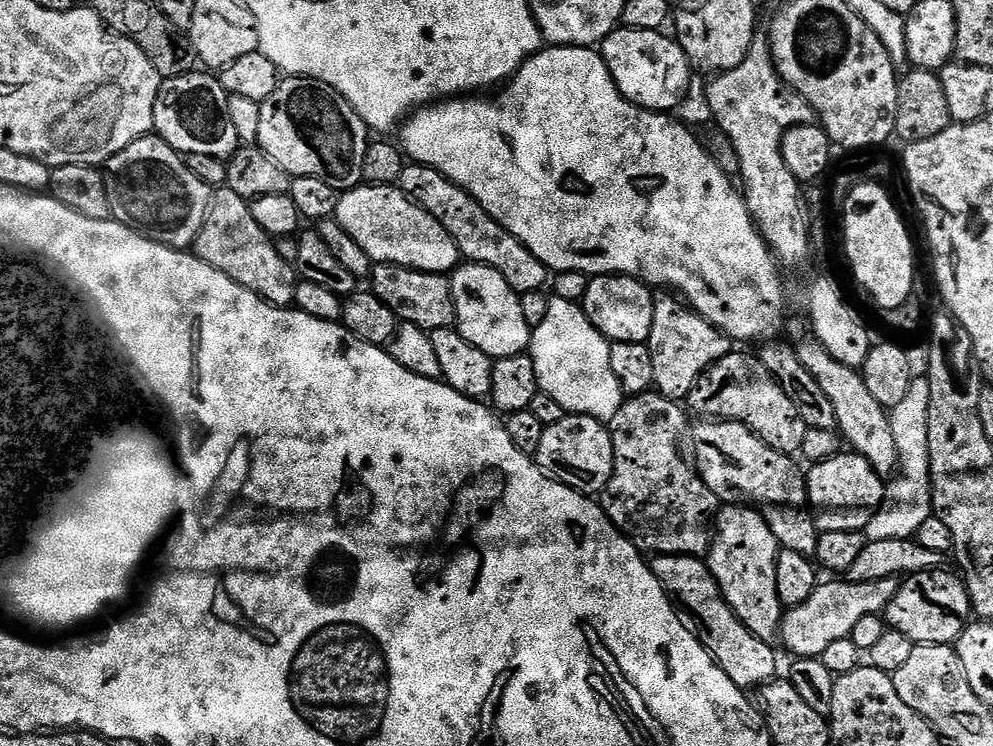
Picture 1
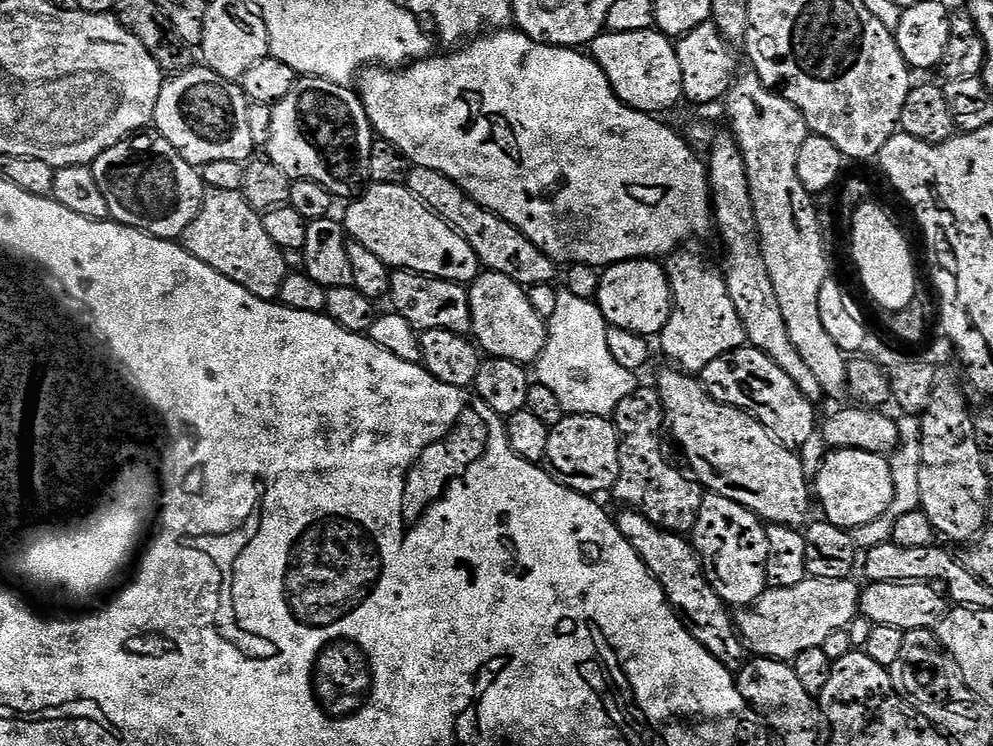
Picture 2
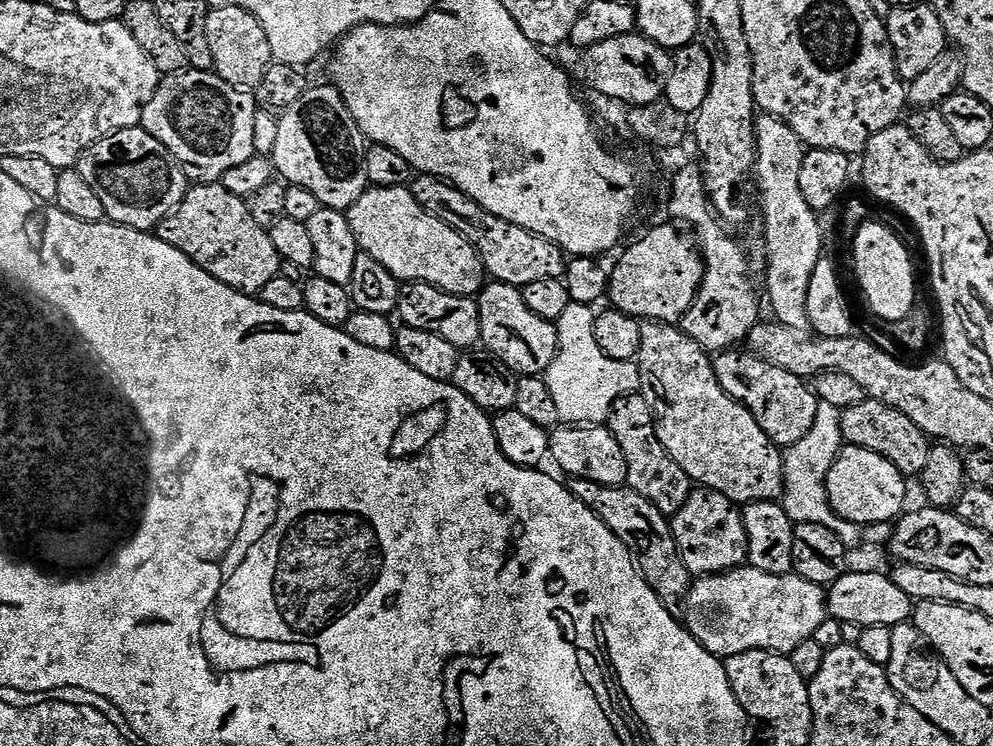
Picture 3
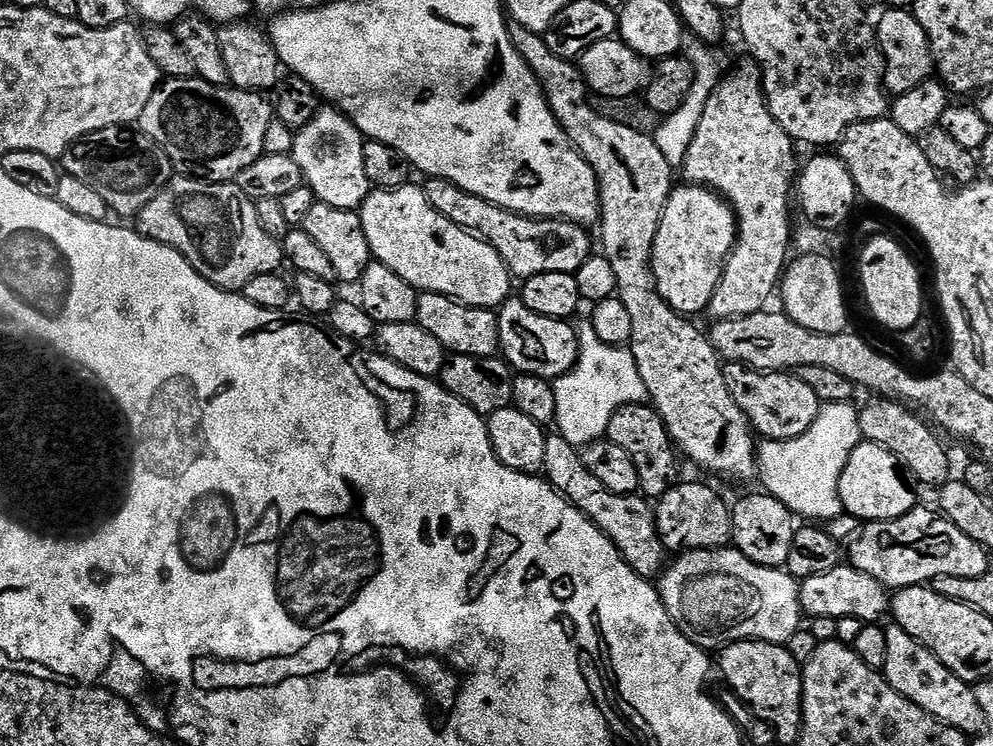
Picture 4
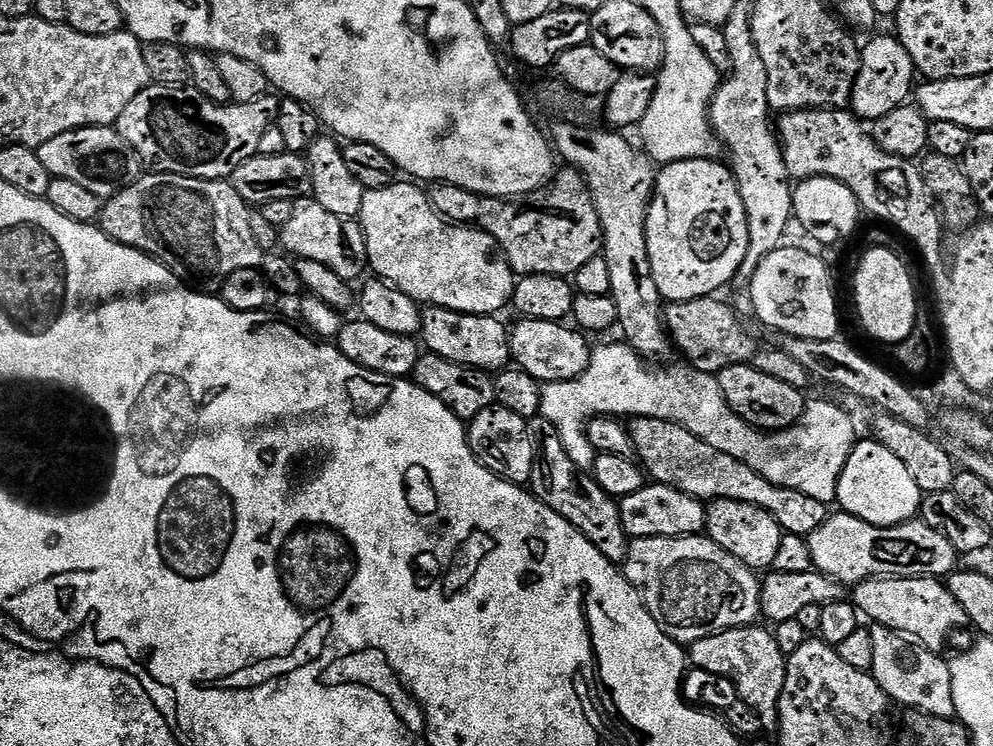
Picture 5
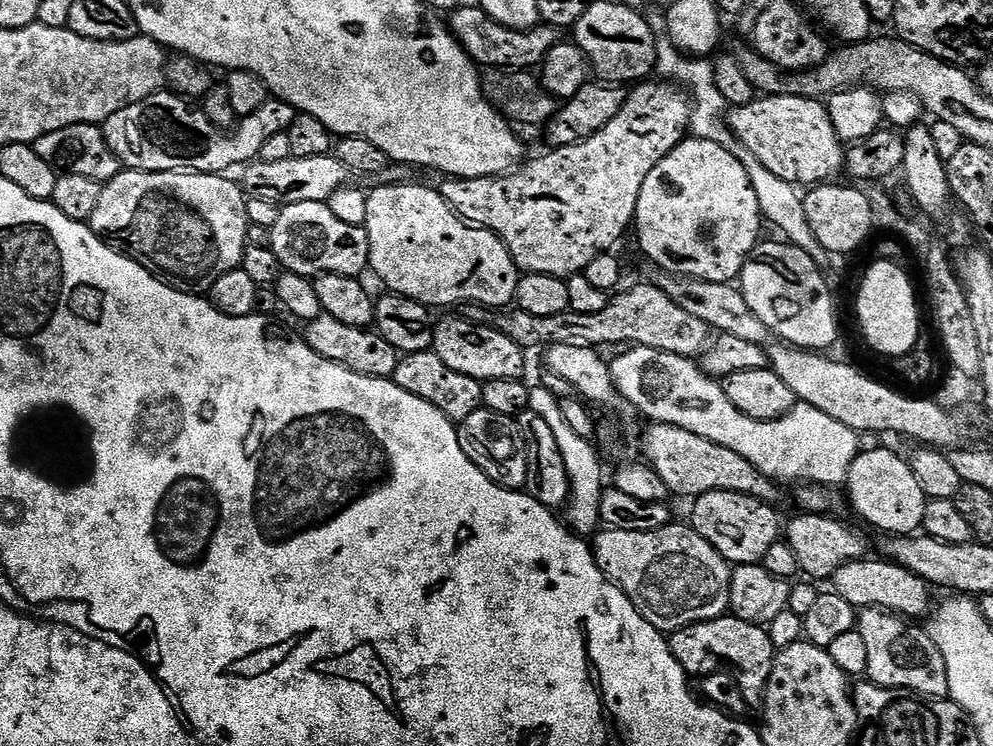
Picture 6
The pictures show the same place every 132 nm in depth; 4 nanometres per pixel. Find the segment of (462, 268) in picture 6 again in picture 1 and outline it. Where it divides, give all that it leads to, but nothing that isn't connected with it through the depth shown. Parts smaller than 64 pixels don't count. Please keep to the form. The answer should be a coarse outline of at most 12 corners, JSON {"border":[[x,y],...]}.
{"border":[[399,187],[341,195],[334,219],[376,264],[448,274],[451,234]]}

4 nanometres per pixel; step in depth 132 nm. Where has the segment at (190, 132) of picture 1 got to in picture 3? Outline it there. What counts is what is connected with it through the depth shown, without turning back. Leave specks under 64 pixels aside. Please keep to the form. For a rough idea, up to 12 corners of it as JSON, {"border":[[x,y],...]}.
{"border":[[215,71],[165,75],[142,126],[214,184],[257,155],[258,100]]}

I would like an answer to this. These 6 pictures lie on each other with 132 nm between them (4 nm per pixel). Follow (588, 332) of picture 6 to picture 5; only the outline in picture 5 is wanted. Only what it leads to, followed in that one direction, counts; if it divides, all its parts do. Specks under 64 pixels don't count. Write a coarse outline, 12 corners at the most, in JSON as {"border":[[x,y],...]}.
{"border":[[716,296],[668,304],[671,341],[698,372],[719,374],[758,351]]}

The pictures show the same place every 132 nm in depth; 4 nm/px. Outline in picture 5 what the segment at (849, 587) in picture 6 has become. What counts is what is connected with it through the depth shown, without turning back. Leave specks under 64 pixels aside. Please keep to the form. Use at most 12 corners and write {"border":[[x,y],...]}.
{"border":[[871,576],[859,615],[943,653],[969,623],[935,576]]}

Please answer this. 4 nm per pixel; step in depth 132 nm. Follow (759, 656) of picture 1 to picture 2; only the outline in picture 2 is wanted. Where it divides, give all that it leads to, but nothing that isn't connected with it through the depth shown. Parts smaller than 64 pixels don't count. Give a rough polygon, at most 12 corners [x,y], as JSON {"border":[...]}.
{"border":[[641,512],[615,517],[688,633],[718,662],[746,645],[695,548]]}

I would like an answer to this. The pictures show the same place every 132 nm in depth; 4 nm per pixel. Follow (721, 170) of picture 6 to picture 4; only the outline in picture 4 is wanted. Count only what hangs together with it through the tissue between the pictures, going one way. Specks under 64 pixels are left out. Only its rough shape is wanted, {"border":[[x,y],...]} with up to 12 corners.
{"border":[[673,187],[652,276],[685,318],[703,313],[736,245],[713,189]]}

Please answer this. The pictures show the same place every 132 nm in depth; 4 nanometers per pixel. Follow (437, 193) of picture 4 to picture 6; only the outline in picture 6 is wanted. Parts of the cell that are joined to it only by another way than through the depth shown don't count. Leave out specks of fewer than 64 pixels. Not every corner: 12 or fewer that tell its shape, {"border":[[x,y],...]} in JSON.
{"border":[[637,83],[590,138],[441,179],[521,273],[565,278],[633,227],[689,93]]}

